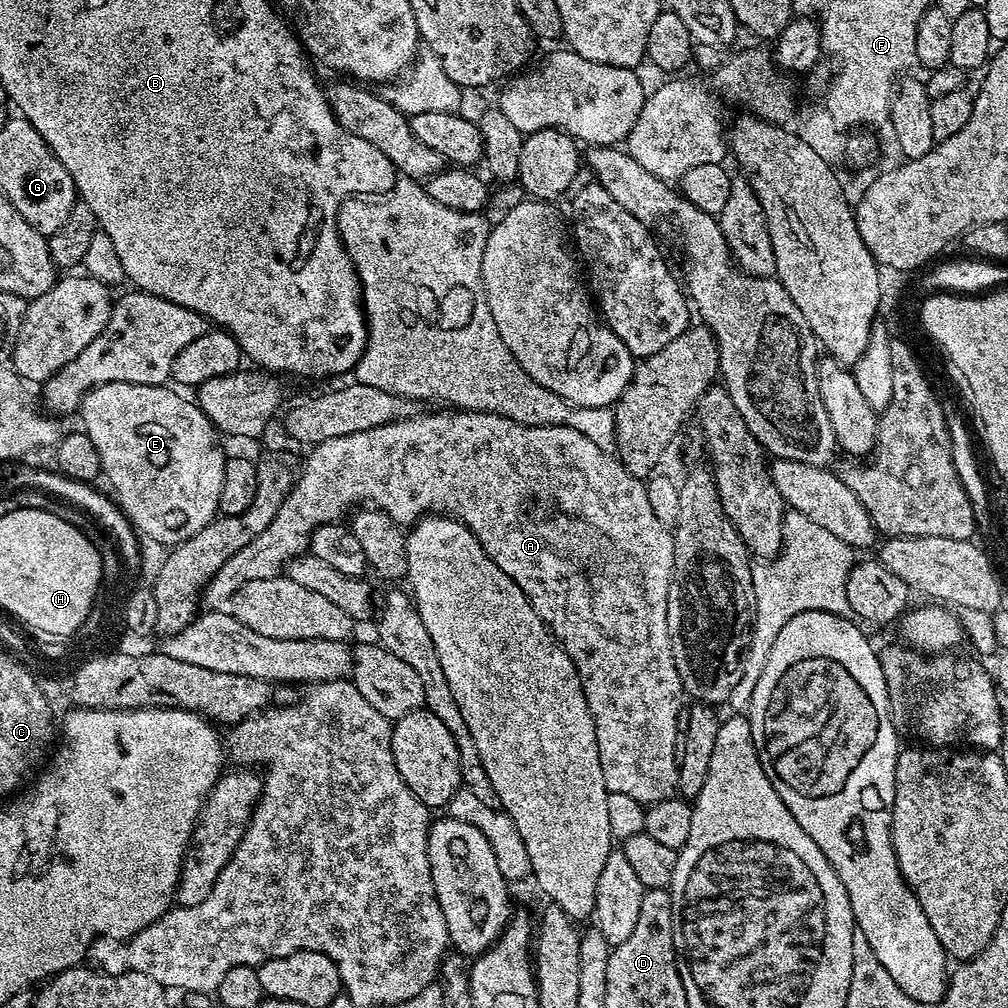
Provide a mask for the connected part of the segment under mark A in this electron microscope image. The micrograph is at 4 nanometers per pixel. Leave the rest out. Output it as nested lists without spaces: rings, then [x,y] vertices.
[[[434,410],[430,416],[417,414],[409,420],[399,420],[386,426],[374,426],[374,430],[362,430],[358,434],[346,434],[346,438],[330,438],[330,442],[322,442],[311,449],[312,452],[298,468],[292,481],[290,494],[278,506],[278,514],[274,520],[250,546],[242,546],[218,574],[214,574],[202,593],[202,600],[212,610],[227,605],[233,596],[246,582],[269,580],[281,575],[282,569],[297,556],[308,552],[308,537],[315,528],[324,524],[335,524],[343,521],[357,506],[371,506],[382,511],[397,526],[411,526],[417,520],[429,515],[439,514],[450,521],[464,525],[470,534],[480,543],[485,554],[498,570],[502,570],[505,578],[519,586],[522,594],[530,602],[536,619],[550,633],[551,639],[564,649],[572,665],[576,667],[576,677],[580,679],[580,689],[584,692],[584,702],[592,719],[594,738],[596,739],[597,764],[600,767],[600,778],[605,793],[625,795],[634,802],[645,806],[656,804],[660,800],[669,799],[676,782],[676,765],[678,763],[678,720],[682,689],[680,679],[674,670],[674,662],[668,649],[668,631],[666,630],[666,594],[670,582],[670,570],[674,560],[672,534],[663,528],[650,510],[648,490],[643,479],[631,476],[618,460],[614,459],[605,449],[594,446],[590,438],[578,434],[578,430],[570,430],[566,426],[542,426],[535,428],[529,424],[519,424],[505,416],[489,412],[469,412],[467,410]]]

